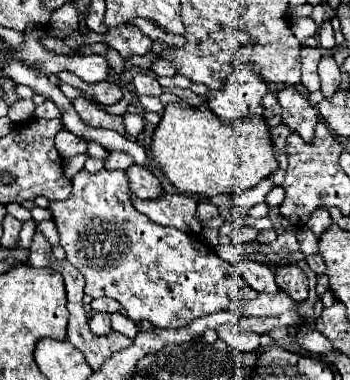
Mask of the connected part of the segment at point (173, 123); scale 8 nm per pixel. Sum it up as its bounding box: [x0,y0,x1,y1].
[150,104,278,198]

